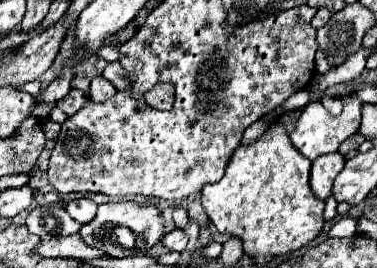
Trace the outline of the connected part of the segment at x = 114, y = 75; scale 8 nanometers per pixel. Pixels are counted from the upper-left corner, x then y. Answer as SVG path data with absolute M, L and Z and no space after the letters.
M111 62L105 72L103 72L103 78L107 78L117 90L129 90L131 88L131 80L127 76L127 72L123 70L123 66L119 62Z

